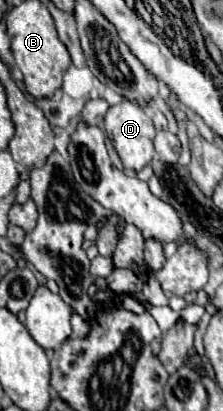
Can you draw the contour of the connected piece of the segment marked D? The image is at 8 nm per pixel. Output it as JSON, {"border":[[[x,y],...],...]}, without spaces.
{"border":[[[123,100],[105,114],[105,132],[123,166],[139,172],[153,158],[155,128],[139,104]]]}

